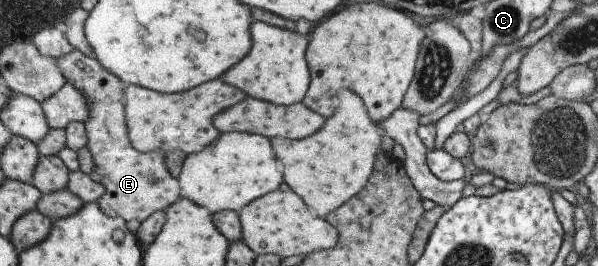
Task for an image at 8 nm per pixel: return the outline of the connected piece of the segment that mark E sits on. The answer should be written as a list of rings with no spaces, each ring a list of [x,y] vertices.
[[[73,48],[70,52],[54,59],[54,64],[61,72],[63,79],[71,84],[83,96],[87,106],[87,117],[83,121],[86,135],[87,151],[92,157],[93,167],[89,175],[92,180],[99,182],[104,192],[96,199],[99,209],[108,216],[119,216],[124,221],[140,221],[148,218],[151,213],[163,210],[170,206],[180,195],[178,179],[173,177],[165,167],[164,155],[158,151],[140,152],[131,147],[127,139],[124,113],[123,113],[123,87],[125,84],[114,75],[107,73],[93,56],[86,56],[78,49]]]

